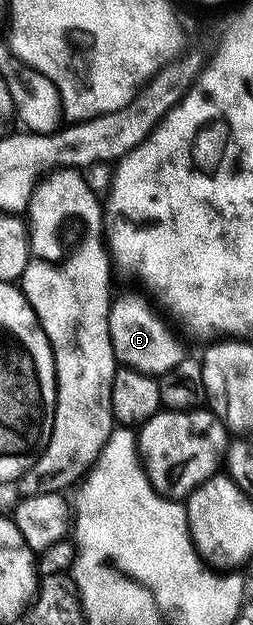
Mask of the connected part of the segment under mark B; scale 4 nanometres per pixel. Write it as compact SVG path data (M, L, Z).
M125 296L110 303L109 333L118 365L134 368L136 372L160 378L173 371L183 359L181 344L173 337L172 330L137 296Z

